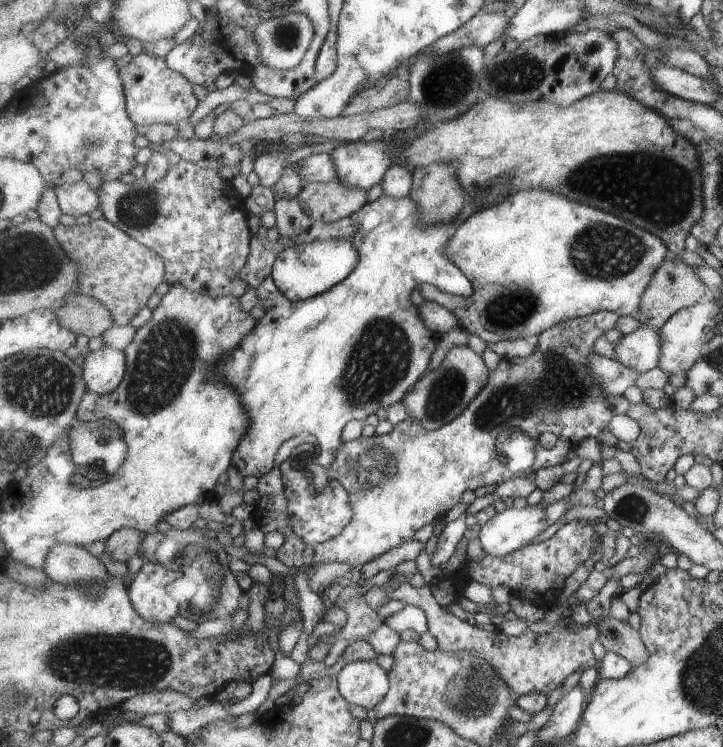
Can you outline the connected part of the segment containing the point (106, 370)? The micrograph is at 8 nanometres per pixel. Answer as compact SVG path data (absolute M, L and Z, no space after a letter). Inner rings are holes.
M110 346L89 352L84 358L83 378L91 393L111 394L127 374L125 351Z

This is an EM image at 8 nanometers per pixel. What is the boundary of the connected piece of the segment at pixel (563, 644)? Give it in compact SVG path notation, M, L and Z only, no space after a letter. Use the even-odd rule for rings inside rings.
M400 577L400 586L391 592L383 588L375 587L365 600L379 608L381 604L387 604L389 600L397 599L409 606L419 606L427 613L430 624L429 632L437 638L439 650L443 652L477 652L483 660L487 660L495 667L497 674L507 682L507 686L513 690L517 697L538 692L550 696L555 690L579 669L586 671L588 668L599 666L599 661L593 654L593 644L599 640L599 628L597 622L589 626L581 627L570 622L559 625L550 633L537 634L528 630L521 636L508 635L501 629L493 631L473 626L466 621L459 620L451 612L445 610L441 604L437 604L437 598L431 594L431 585L426 584L420 589L409 584L409 579Z

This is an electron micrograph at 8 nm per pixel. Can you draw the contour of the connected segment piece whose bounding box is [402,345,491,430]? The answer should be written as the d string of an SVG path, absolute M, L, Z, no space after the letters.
M453 346L439 367L427 373L412 387L402 400L411 408L411 418L416 418L427 430L437 430L459 418L467 406L483 392L490 381L490 367L482 355L466 346Z

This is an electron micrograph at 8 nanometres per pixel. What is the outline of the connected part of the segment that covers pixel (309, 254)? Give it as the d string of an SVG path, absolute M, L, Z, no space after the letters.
M329 238L325 242L313 244L291 243L287 250L276 253L279 258L273 264L273 282L279 290L292 301L303 301L313 298L343 282L355 270L359 262L359 250L354 242L347 238Z

